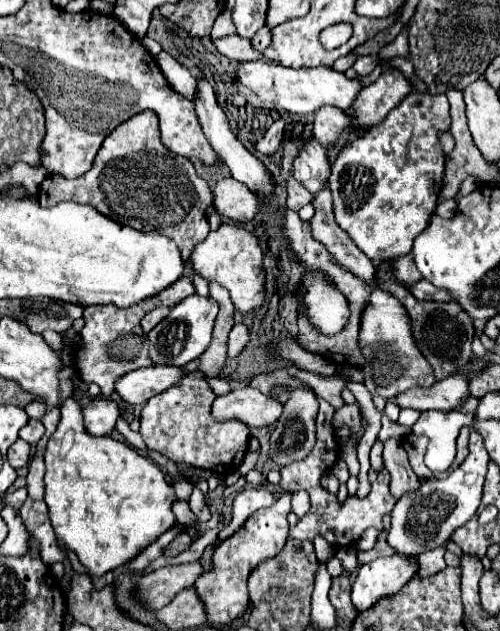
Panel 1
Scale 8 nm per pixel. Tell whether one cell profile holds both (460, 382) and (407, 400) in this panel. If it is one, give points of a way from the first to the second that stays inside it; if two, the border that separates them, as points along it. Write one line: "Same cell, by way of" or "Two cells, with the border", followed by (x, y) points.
Same cell, by way of (434, 399)

